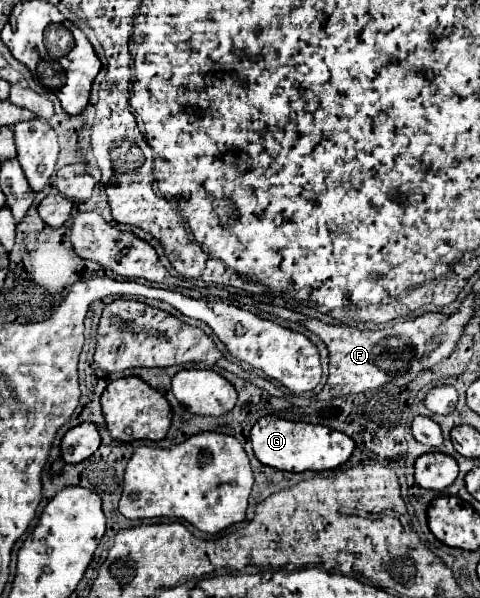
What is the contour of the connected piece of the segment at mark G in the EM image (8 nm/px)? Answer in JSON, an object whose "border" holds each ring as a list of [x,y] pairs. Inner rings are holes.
{"border":[[[264,416],[252,428],[252,446],[256,458],[270,468],[286,472],[304,472],[304,470],[334,470],[344,464],[354,452],[354,440],[338,430],[326,428],[322,424],[308,422],[288,422],[278,416]]]}

